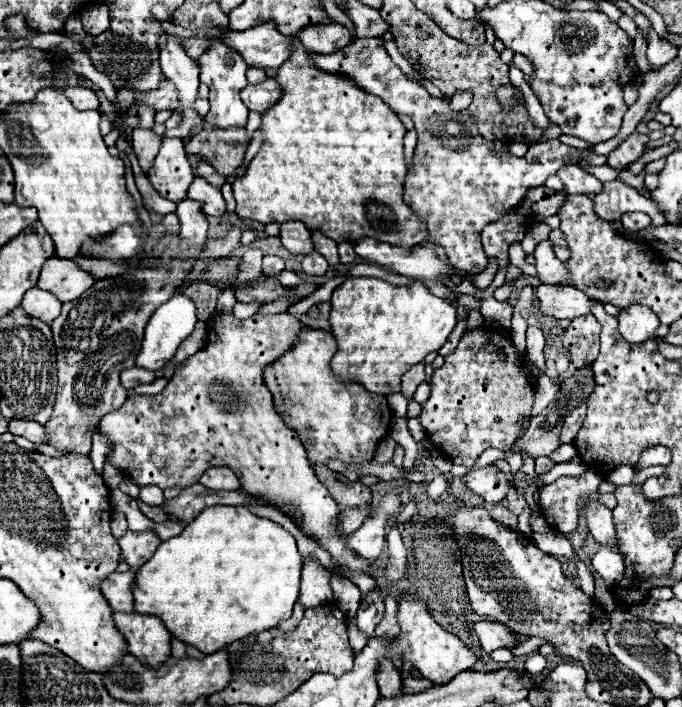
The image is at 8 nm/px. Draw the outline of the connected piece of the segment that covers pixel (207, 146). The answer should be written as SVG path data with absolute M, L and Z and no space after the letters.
M214 127L210 131L202 129L200 133L190 135L186 153L198 155L202 161L216 167L220 174L228 176L242 165L248 143L250 137L244 127L232 127L228 131Z

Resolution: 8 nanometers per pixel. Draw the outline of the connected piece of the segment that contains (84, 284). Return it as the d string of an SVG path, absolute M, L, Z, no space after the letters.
M58 257L44 263L38 279L38 287L56 295L56 299L60 299L62 303L78 299L92 283L94 279L90 273L78 269L72 261Z

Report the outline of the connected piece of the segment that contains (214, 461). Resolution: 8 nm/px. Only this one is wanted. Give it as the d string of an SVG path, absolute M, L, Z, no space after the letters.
M216 313L208 323L206 345L192 357L188 357L168 381L164 391L156 397L136 395L128 397L124 407L104 415L100 419L100 431L110 437L112 453L108 459L122 469L138 487L144 485L158 485L160 489L168 487L190 487L198 481L198 477L210 467L230 467L242 483L242 489L254 497L266 499L270 503L284 503L292 505L302 513L302 529L308 535L314 535L318 545L330 551L330 555L346 569L352 571L366 571L372 575L376 567L374 561L360 559L346 547L346 537L338 535L338 513L340 507L328 495L316 475L312 473L312 465L306 459L304 445L300 443L298 435L286 427L284 419L274 409L272 393L264 385L264 367L276 361L282 353L286 353L302 323L290 315L252 315L248 319L236 319L232 313Z

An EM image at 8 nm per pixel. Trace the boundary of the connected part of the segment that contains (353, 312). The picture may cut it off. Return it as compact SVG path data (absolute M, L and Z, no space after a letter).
M348 277L340 287L332 293L332 313L330 327L332 335L338 341L338 351L332 357L332 373L342 381L360 383L372 393L390 395L400 393L402 375L414 365L424 361L424 357L432 351L438 351L456 325L456 307L444 299L434 297L422 281L414 281L410 287L396 287L382 279L374 277Z

